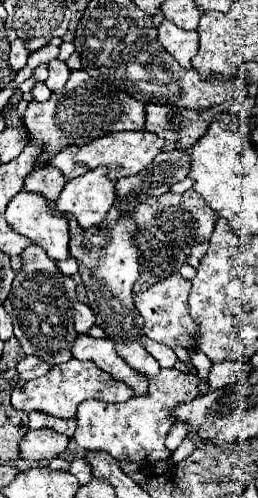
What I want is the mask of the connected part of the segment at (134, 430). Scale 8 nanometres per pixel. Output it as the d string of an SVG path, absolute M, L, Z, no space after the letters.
M176 368L160 370L158 376L148 376L150 382L150 396L144 398L130 398L120 404L104 404L100 400L86 400L78 406L76 414L76 442L84 450L92 452L108 452L116 460L136 462L140 468L148 470L156 462L170 460L172 452L166 448L164 440L174 424L174 408L182 402L194 400L198 396L198 378L196 374L184 374Z

